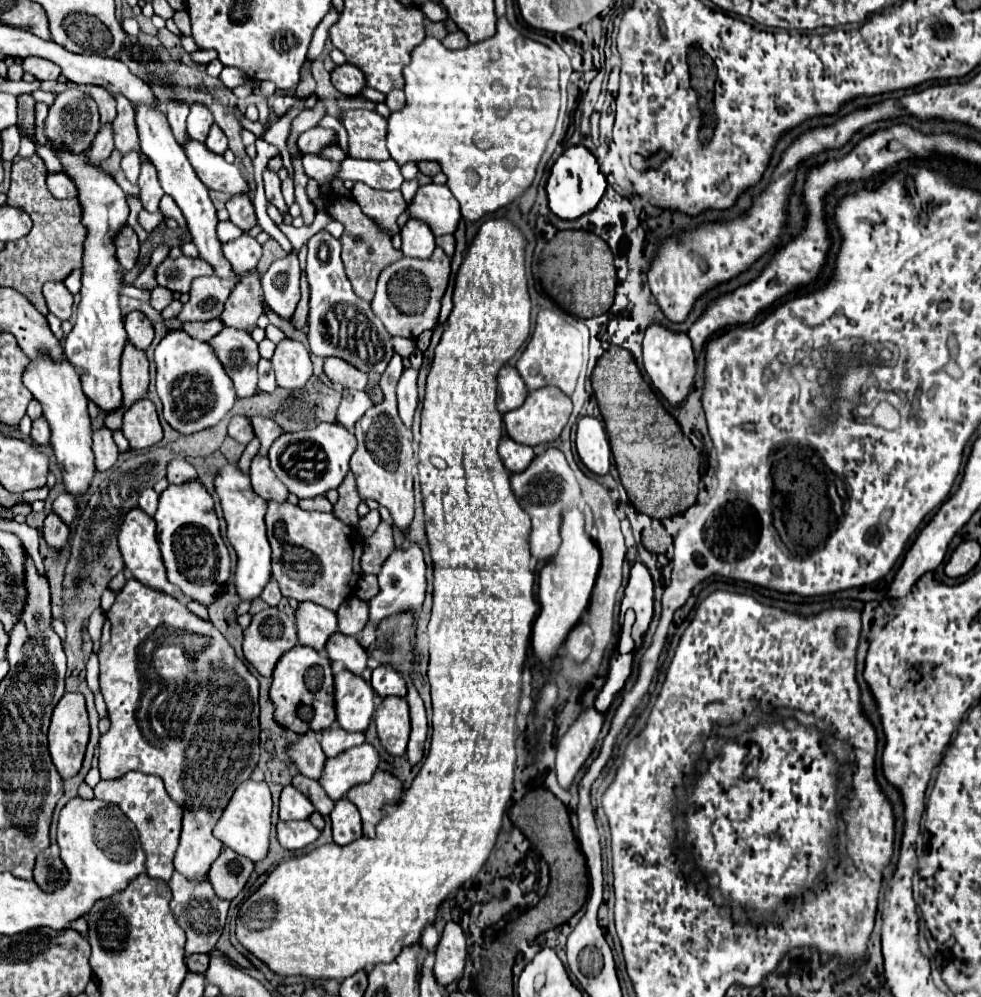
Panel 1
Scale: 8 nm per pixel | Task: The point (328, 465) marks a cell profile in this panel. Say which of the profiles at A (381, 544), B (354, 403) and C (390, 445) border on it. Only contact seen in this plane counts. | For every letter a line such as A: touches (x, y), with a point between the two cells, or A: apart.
A: apart
B: touches (344, 426)
C: touches (353, 451)

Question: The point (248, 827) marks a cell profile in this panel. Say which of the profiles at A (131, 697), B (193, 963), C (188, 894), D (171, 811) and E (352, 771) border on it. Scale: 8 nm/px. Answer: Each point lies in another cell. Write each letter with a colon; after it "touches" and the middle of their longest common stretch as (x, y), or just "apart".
A: touches (221, 813)
B: apart
C: apart
D: apart
E: apart

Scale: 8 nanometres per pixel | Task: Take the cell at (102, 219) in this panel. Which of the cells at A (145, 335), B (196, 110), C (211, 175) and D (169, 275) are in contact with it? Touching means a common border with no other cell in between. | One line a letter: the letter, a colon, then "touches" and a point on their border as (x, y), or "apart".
A: touches (124, 328)
B: apart
C: apart
D: apart

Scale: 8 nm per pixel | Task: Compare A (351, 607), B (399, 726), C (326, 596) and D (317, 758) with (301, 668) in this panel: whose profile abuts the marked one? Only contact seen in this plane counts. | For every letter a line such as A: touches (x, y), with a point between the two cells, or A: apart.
A: apart
B: apart
C: apart
D: touches (308, 730)

